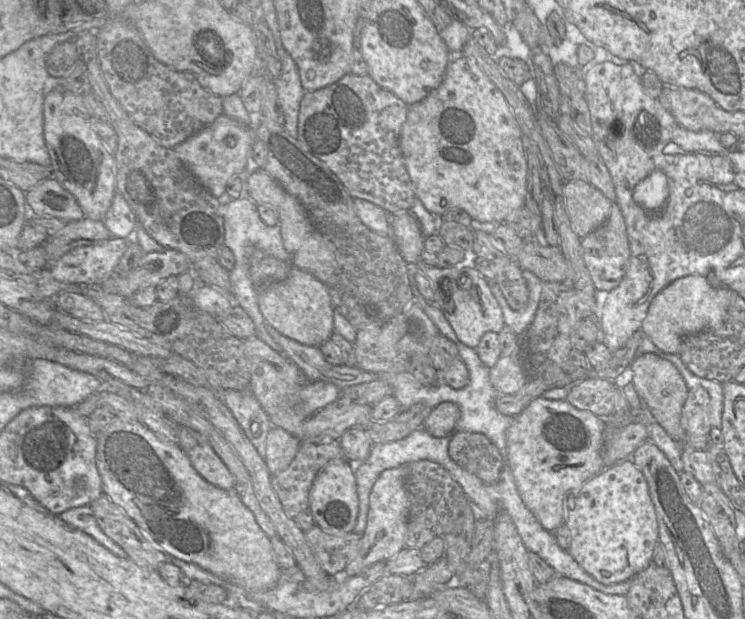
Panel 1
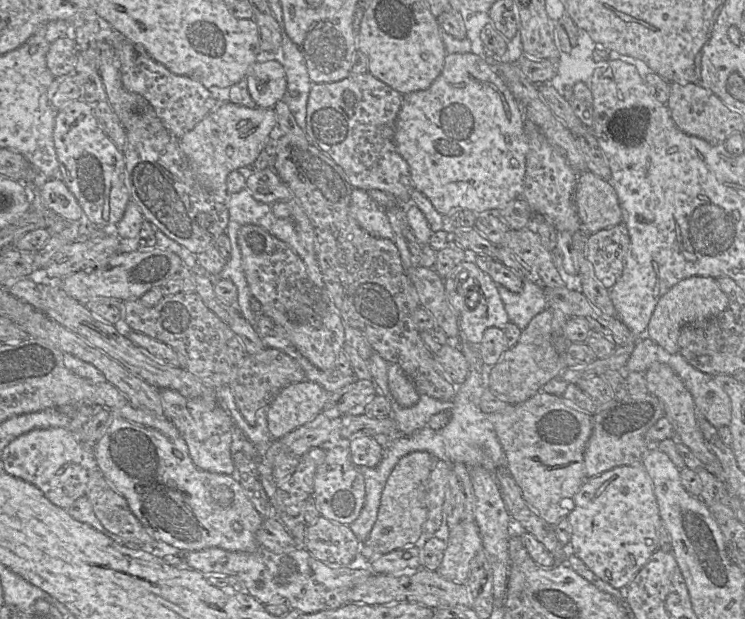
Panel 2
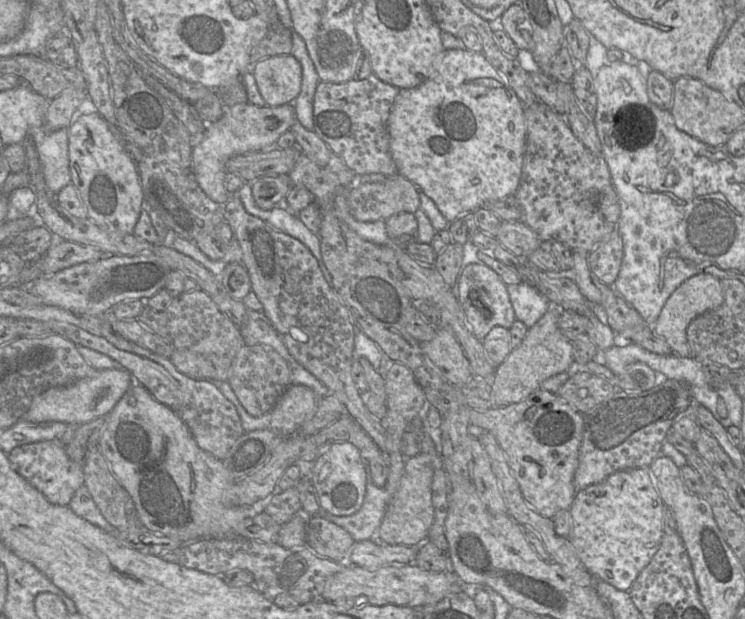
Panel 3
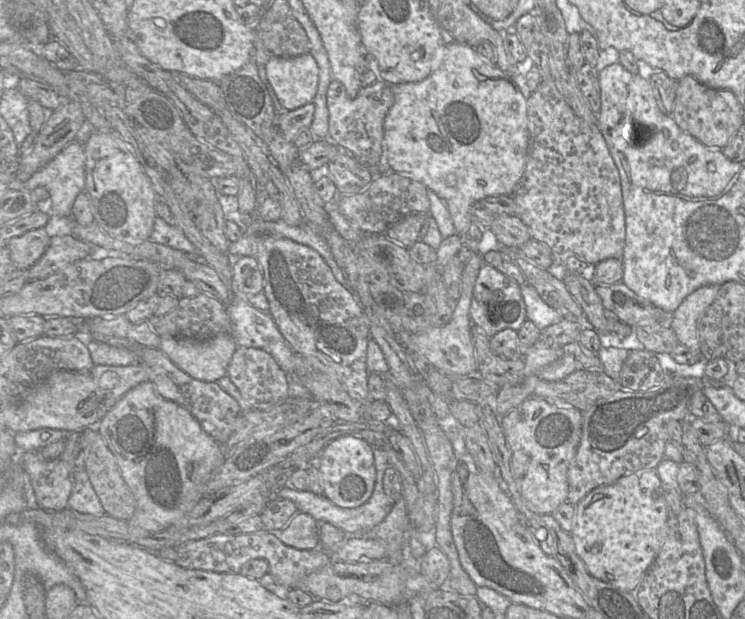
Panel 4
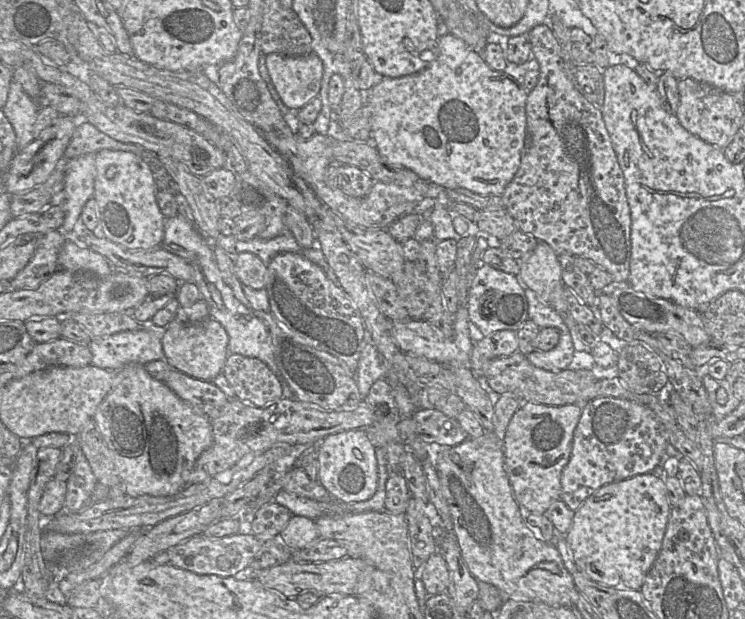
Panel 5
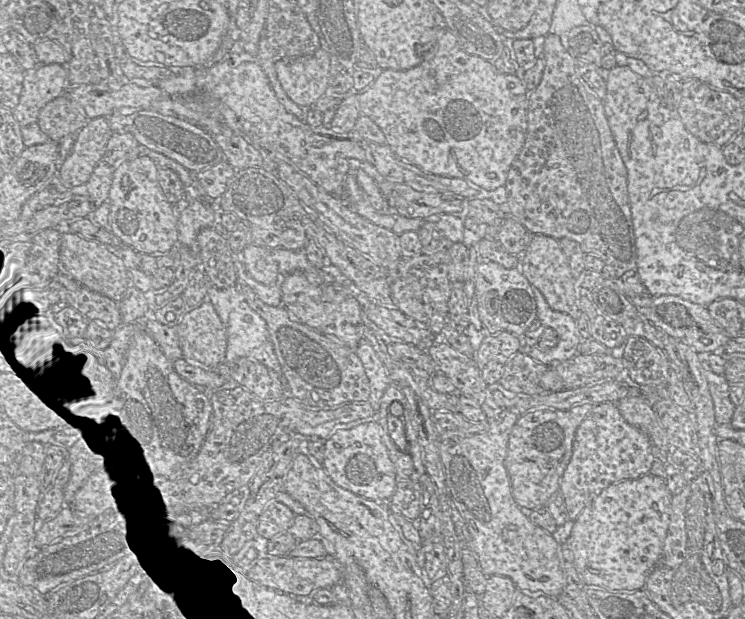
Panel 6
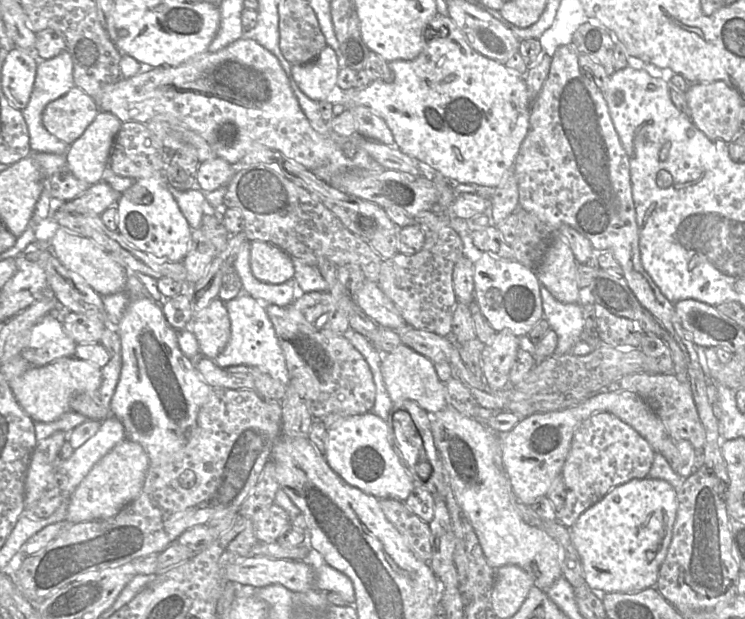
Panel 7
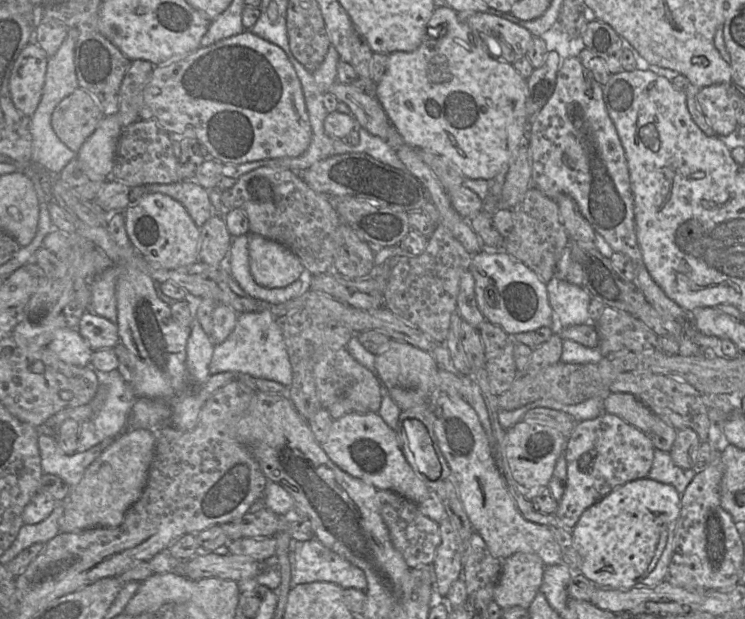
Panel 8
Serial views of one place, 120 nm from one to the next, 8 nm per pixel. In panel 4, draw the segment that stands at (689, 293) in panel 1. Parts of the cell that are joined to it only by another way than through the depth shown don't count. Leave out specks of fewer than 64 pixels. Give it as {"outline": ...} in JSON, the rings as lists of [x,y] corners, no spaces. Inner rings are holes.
{"outline":[[[702,286],[688,295],[672,313],[670,328],[676,334],[680,344],[692,351],[699,350],[697,320],[703,311],[712,304],[718,295],[720,286]]]}

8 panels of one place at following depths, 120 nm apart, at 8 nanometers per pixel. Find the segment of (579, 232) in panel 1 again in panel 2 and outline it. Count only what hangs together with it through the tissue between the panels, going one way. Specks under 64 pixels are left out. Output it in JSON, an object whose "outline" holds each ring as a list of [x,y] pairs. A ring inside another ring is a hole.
{"outline":[[[593,172],[578,175],[574,204],[581,230],[592,234],[622,223],[622,212],[617,194],[609,181]]]}

